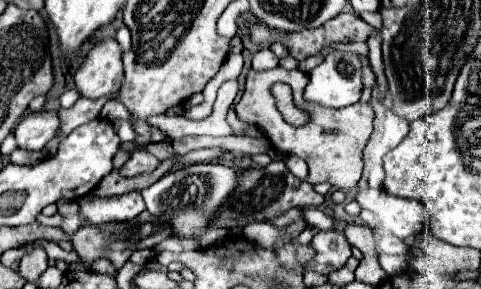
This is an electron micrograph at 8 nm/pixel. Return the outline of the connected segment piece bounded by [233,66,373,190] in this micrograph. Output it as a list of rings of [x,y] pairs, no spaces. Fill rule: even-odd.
[[[281,66],[271,70],[251,70],[247,74],[245,92],[241,100],[233,106],[237,118],[241,122],[251,122],[265,130],[271,146],[275,146],[281,154],[295,154],[301,156],[308,165],[307,181],[312,185],[329,182],[335,188],[351,190],[357,186],[361,172],[363,172],[363,148],[373,132],[373,108],[371,104],[351,104],[347,108],[325,108],[315,102],[303,100],[303,90],[309,84],[309,74],[299,70],[285,70]],[[275,82],[285,82],[293,88],[295,106],[307,110],[311,114],[311,122],[305,126],[289,126],[279,110],[275,108],[275,98],[271,94],[271,86]]]

